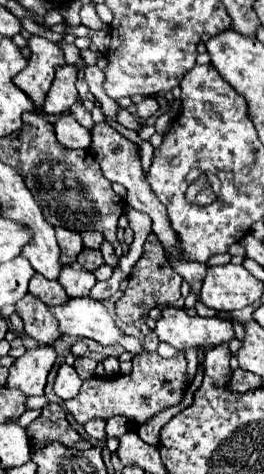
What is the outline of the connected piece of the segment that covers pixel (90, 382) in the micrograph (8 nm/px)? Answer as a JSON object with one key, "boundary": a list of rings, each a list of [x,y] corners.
{"boundary":[[[150,331],[144,339],[144,353],[140,357],[134,357],[132,373],[130,375],[116,375],[110,379],[92,377],[84,379],[80,393],[74,399],[68,399],[64,405],[74,415],[74,419],[84,425],[86,421],[98,417],[98,419],[110,419],[116,415],[126,417],[134,427],[150,421],[160,411],[180,405],[186,399],[186,393],[190,389],[188,383],[188,371],[186,371],[186,359],[184,355],[176,355],[172,359],[164,359],[157,353],[159,339],[154,331]]]}

